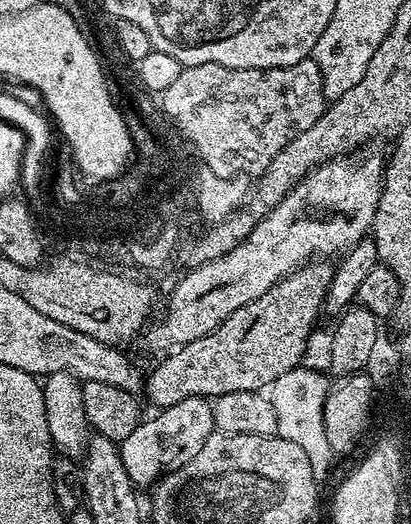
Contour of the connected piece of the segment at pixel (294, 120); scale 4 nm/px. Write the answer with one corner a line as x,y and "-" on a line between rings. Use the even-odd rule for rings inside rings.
313,57
300,60
300,64
292,64
291,66
281,66
280,68
228,68
224,64
196,64
195,66
187,66
182,69
180,76
176,76
176,81
171,84
168,89
161,91
160,109
170,122
174,121
174,126
191,142
193,153
206,157
206,162
210,162
210,166
218,166
218,170
222,170
223,176
228,180
234,178
234,174
253,174
259,176
265,172
274,157
292,140
296,140
296,136
300,136
300,132
308,132
308,128
312,128
312,124
316,124
316,120
320,120
320,116
326,111
328,100
324,96
324,84
322,83
322,69
314,63

